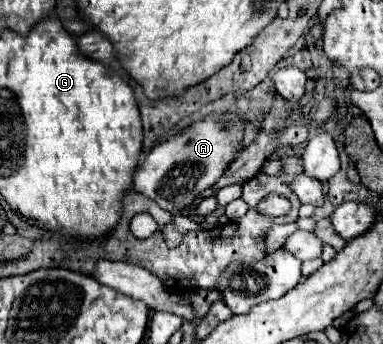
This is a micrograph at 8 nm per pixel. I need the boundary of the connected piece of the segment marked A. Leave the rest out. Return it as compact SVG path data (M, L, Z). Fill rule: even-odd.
M214 110L206 114L202 120L190 124L186 130L156 144L152 152L146 156L144 164L136 168L134 190L140 194L146 194L152 200L158 200L158 204L174 216L172 222L163 228L163 235L168 246L178 246L184 234L191 230L204 230L189 216L183 216L182 210L190 206L196 200L196 196L200 196L204 190L212 188L216 180L224 174L224 170L244 150L242 146L244 124L246 124L246 114L242 110ZM224 120L230 122L228 128L222 126Z

